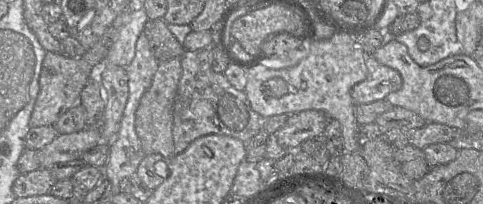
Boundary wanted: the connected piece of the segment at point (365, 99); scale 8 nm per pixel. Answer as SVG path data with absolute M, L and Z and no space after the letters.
M367 55L367 77L355 85L351 96L355 105L368 104L382 100L391 92L402 87L400 74L385 65L378 63L372 55Z

